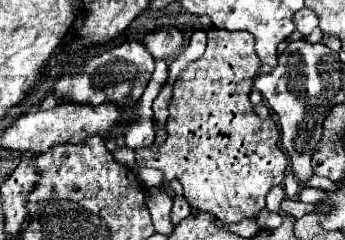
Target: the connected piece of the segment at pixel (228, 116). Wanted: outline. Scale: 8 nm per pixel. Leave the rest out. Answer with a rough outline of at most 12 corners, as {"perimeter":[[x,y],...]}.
{"perimeter":[[209,30],[139,166],[193,210],[257,218],[283,182],[249,32]]}

